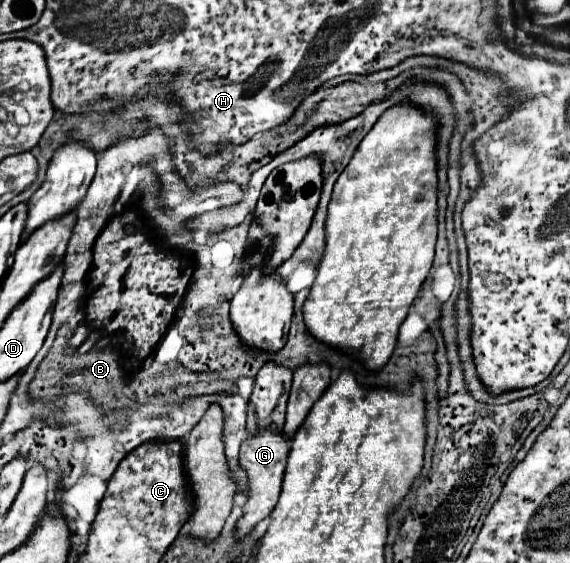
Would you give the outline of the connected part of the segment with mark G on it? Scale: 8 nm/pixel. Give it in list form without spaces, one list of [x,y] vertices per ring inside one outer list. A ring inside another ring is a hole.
[[[258,432],[254,436],[248,436],[248,440],[240,448],[240,468],[246,470],[248,474],[248,500],[242,506],[242,516],[236,522],[236,540],[246,538],[258,522],[270,516],[272,508],[278,502],[280,496],[280,486],[284,478],[284,468],[286,468],[286,458],[288,458],[290,442],[284,438],[284,434],[274,434],[274,432]]]

